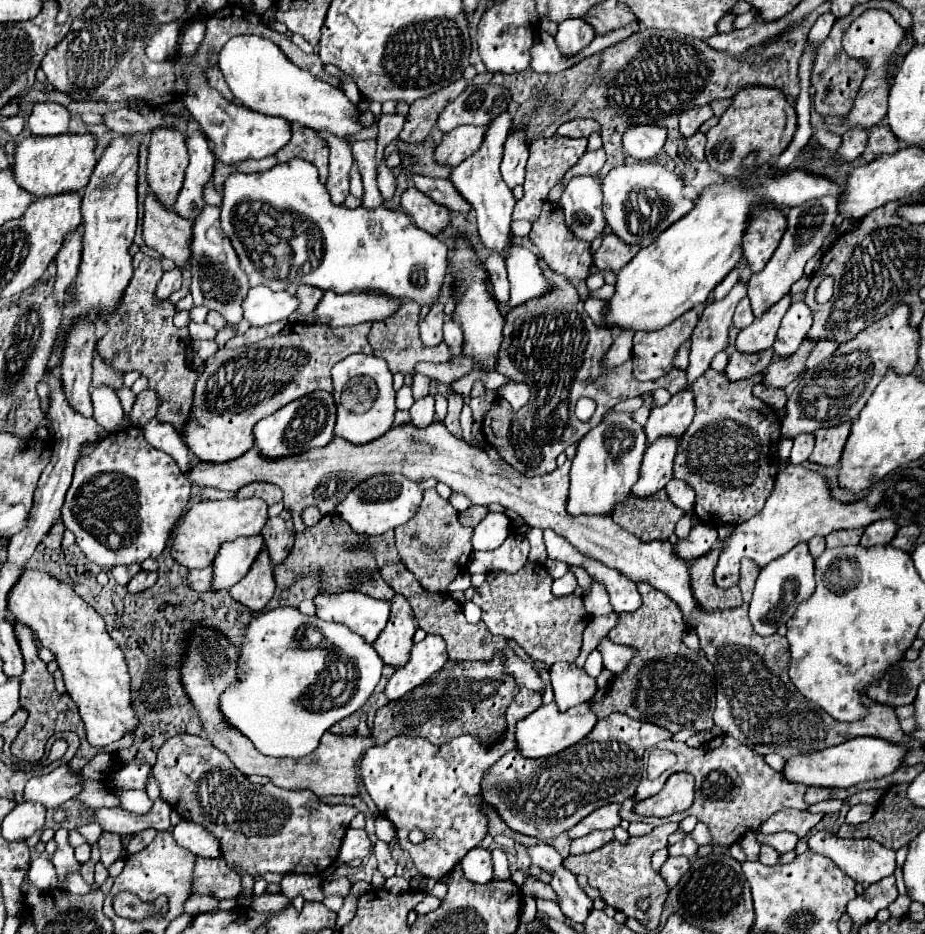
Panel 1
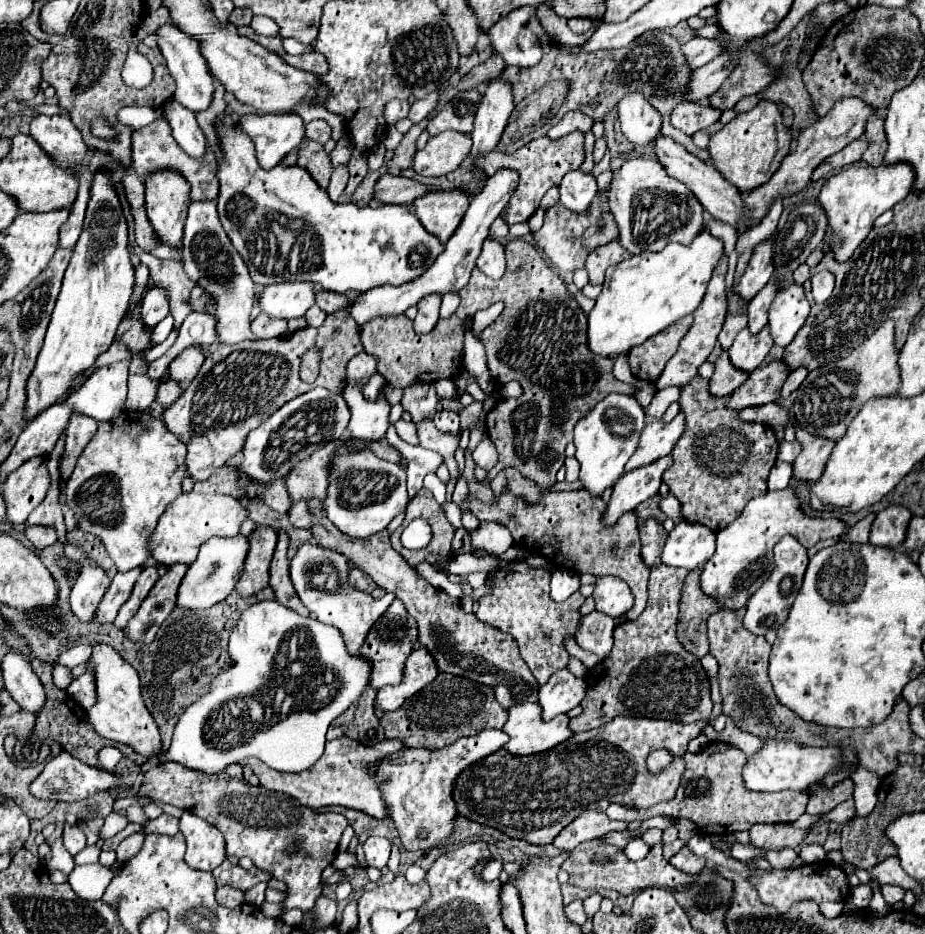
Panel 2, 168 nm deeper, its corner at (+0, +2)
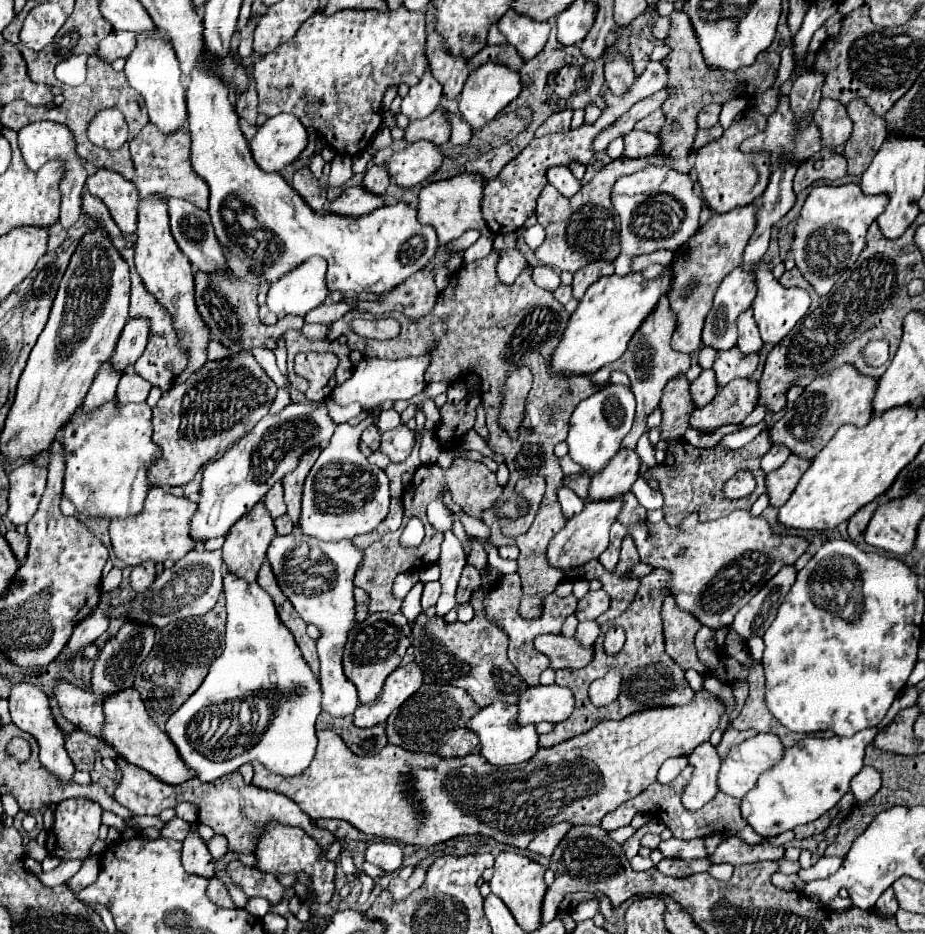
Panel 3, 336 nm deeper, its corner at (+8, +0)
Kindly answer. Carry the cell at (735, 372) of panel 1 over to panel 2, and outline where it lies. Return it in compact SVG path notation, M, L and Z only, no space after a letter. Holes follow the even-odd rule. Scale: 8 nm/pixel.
M723 351L719 355L719 359L715 361L715 373L711 377L711 393L713 395L729 395L731 391L735 391L735 387L741 387L747 381L749 373L737 369L731 359L729 353Z

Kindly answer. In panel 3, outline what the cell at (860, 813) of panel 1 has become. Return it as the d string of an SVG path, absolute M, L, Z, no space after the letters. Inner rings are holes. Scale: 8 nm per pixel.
M863 767L861 773L851 781L851 791L857 801L873 797L881 787L881 775L873 767Z

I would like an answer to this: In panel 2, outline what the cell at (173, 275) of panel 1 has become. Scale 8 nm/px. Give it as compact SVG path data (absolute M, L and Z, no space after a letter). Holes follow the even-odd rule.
M151 287L141 305L141 319L147 327L155 327L169 313L169 291L163 287Z

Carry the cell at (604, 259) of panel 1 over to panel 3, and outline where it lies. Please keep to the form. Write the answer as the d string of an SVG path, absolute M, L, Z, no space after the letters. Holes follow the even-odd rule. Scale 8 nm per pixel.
M597 261L597 263L591 263L583 269L579 269L575 275L573 275L573 299L579 299L583 297L583 293L587 291L589 285L593 285L595 281L599 281L601 277L607 277L607 275L613 275L613 263L605 263L605 261Z

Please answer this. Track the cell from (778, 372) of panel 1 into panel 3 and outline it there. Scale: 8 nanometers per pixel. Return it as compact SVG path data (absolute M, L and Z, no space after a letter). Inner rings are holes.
M735 379L717 391L713 401L691 413L689 427L711 433L723 425L739 425L757 405L759 389L751 379Z

